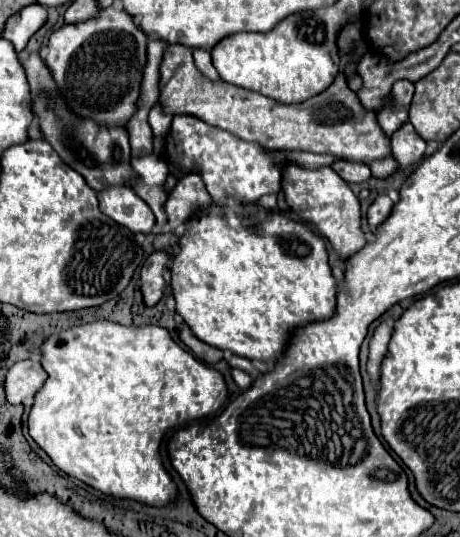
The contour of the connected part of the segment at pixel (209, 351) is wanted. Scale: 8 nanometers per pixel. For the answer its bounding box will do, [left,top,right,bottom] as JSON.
[180,325,222,365]

